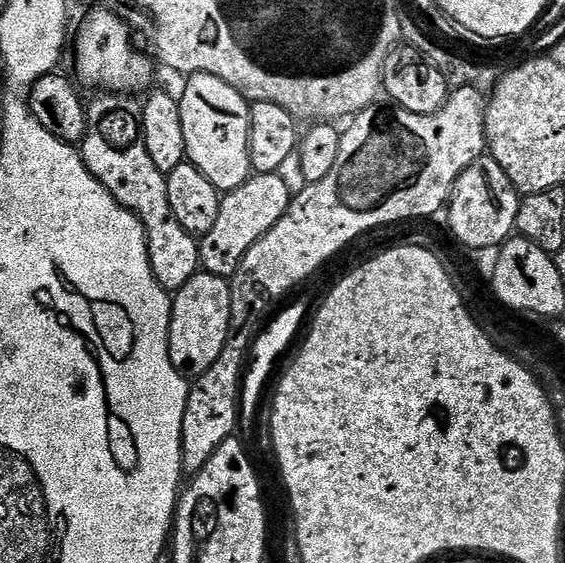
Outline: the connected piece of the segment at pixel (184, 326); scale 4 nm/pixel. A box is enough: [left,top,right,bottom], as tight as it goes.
[168,272,234,380]

